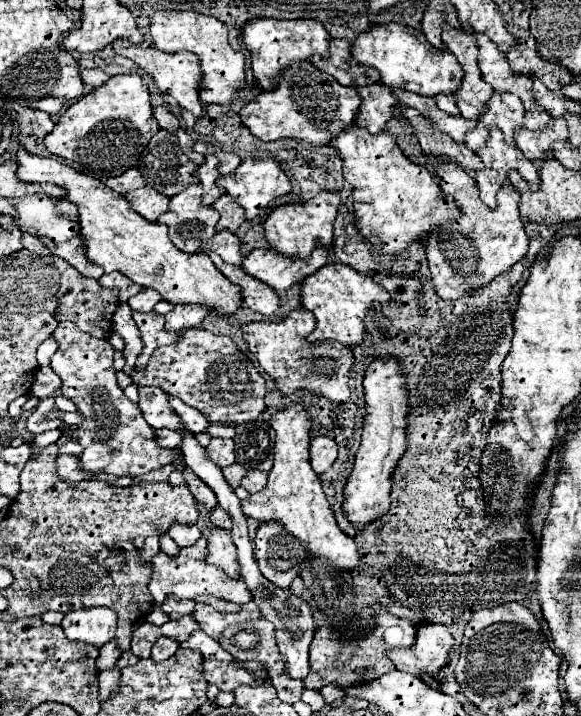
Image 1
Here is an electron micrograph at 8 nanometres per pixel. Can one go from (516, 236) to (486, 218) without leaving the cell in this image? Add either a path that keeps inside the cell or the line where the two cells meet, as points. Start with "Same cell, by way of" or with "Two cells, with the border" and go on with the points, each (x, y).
Same cell, by way of (501, 227)

